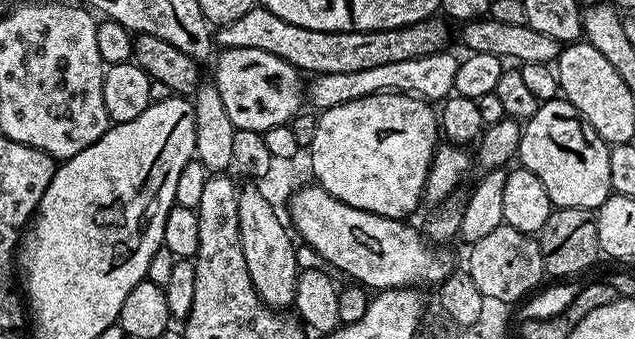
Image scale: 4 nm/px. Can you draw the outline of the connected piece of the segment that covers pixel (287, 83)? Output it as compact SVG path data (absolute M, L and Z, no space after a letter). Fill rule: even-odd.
M222 48L219 53L212 83L220 90L224 110L228 110L235 129L265 134L272 126L289 124L299 115L302 100L304 104L304 80L297 68L284 62L284 58L276 58L276 54L268 54L268 50Z

